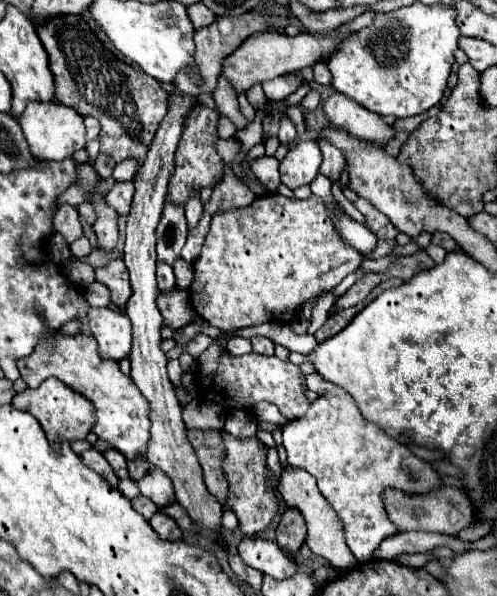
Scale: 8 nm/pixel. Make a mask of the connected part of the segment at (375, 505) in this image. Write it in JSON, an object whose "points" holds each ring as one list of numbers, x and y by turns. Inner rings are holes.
{"points":[[317,373,309,374,306,384,318,397,309,415,283,425,287,461,309,471,317,479,319,491,343,523,345,541,355,559,359,563,369,561,379,543,397,533,385,513,381,491,391,487,405,493,425,493,441,485,439,475,429,463,415,457,381,427,365,421,355,401,339,385,326,381]]}

